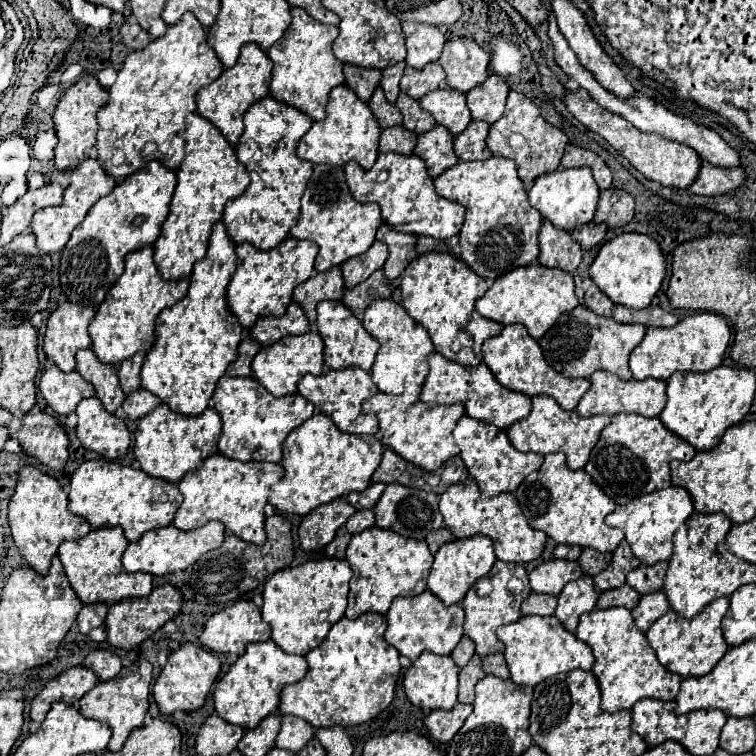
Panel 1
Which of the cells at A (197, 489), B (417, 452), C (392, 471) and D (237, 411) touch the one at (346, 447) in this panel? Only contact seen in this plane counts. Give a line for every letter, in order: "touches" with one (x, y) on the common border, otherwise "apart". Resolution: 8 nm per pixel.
A: touches (276, 482)
B: touches (381, 440)
C: touches (377, 465)
D: touches (290, 432)

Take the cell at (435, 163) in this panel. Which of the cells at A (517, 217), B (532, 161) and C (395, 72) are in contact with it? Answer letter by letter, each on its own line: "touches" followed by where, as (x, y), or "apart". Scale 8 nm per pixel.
A: touches (447, 168)
B: apart
C: apart

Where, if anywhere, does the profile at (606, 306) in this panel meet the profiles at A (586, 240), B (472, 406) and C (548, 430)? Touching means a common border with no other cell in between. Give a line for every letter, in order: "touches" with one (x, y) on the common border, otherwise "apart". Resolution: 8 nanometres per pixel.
A: apart
B: apart
C: apart

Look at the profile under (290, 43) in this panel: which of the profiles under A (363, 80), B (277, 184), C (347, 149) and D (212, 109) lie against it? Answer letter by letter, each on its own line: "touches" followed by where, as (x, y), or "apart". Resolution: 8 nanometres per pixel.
A: touches (343, 74)
B: touches (291, 106)
C: touches (327, 102)
D: touches (271, 71)

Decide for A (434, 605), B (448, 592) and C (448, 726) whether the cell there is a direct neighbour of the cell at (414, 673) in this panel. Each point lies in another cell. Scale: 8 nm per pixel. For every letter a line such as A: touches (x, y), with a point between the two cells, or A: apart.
A: touches (431, 652)
B: apart
C: touches (445, 709)

